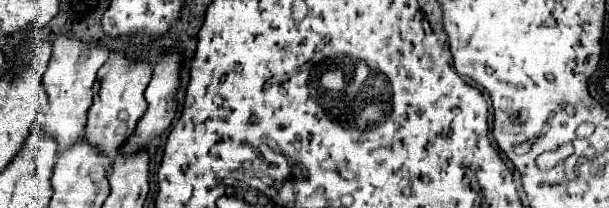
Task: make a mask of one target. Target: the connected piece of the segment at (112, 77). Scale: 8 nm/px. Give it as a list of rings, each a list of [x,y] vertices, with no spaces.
[[[113,54],[109,60],[99,68],[97,80],[93,86],[93,102],[87,110],[87,124],[85,124],[85,136],[83,140],[97,148],[103,156],[113,154],[117,146],[127,140],[137,124],[137,118],[145,112],[145,88],[151,80],[151,64],[139,62],[131,64],[129,60]]]

